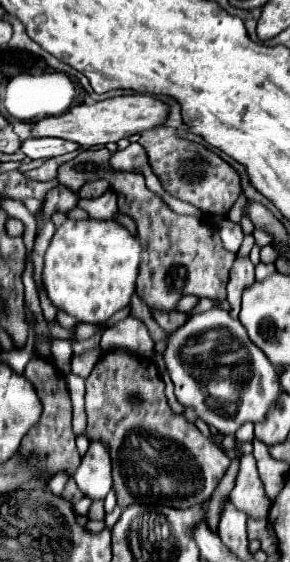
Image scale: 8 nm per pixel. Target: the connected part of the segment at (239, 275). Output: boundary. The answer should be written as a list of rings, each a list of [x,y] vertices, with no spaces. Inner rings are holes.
[[[239,258],[233,264],[233,270],[229,274],[229,284],[227,284],[227,302],[231,306],[229,314],[233,318],[237,318],[239,314],[239,304],[241,304],[241,294],[245,288],[249,288],[255,282],[255,272],[253,272],[253,264],[249,258]]]

